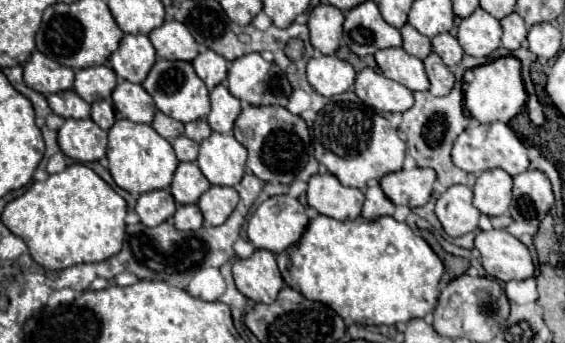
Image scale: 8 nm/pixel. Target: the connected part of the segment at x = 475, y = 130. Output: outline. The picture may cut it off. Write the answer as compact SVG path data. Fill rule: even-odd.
M473 122L463 134L457 136L453 150L451 150L451 158L453 158L455 166L459 166L461 170L471 172L471 174L479 174L489 168L501 168L509 176L517 176L529 168L525 144L503 122L493 122L493 124Z

